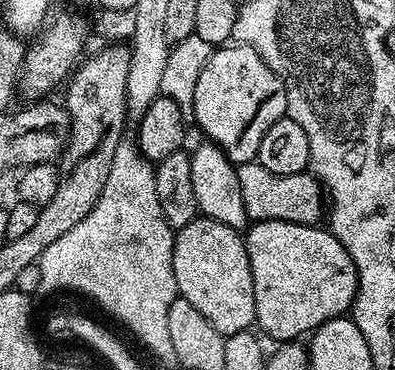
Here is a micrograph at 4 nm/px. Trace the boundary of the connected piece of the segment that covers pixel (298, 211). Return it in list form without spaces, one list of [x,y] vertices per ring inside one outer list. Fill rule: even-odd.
[[[257,160],[239,162],[236,166],[244,200],[244,211],[251,223],[264,220],[284,220],[292,224],[312,226],[324,218],[324,187],[313,174],[303,172],[292,176],[280,176],[268,172]]]

